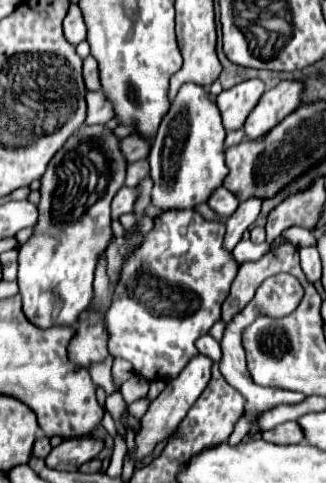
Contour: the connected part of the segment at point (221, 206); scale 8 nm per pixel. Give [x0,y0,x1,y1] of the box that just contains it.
[208,187,240,217]

